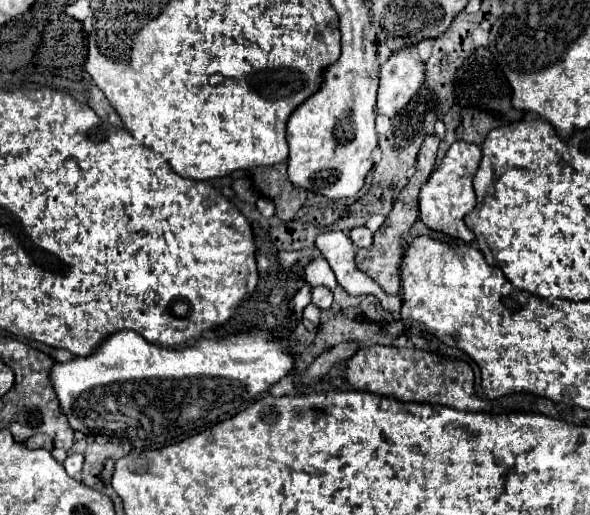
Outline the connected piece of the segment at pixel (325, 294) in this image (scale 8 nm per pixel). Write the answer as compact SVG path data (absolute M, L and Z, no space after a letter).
M324 285L314 287L314 291L312 291L312 303L314 305L318 305L320 309L330 309L332 301L334 301L334 295L328 287L324 287Z

